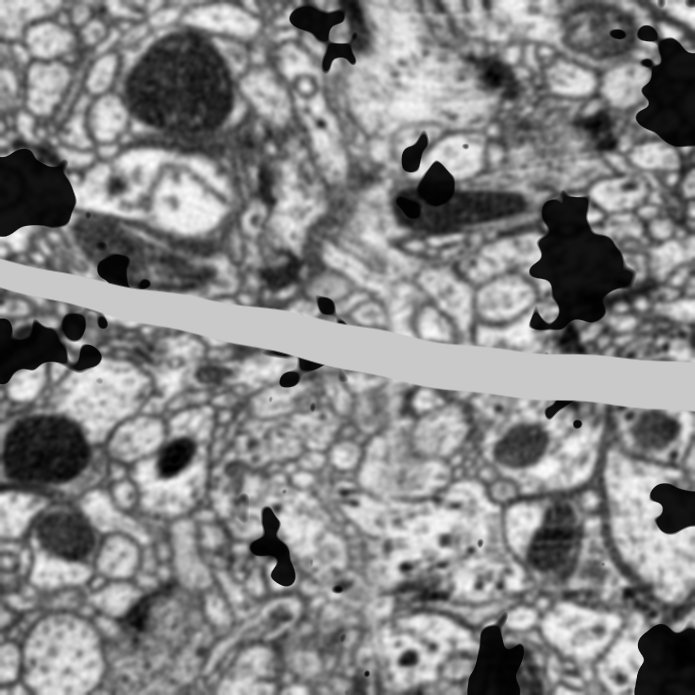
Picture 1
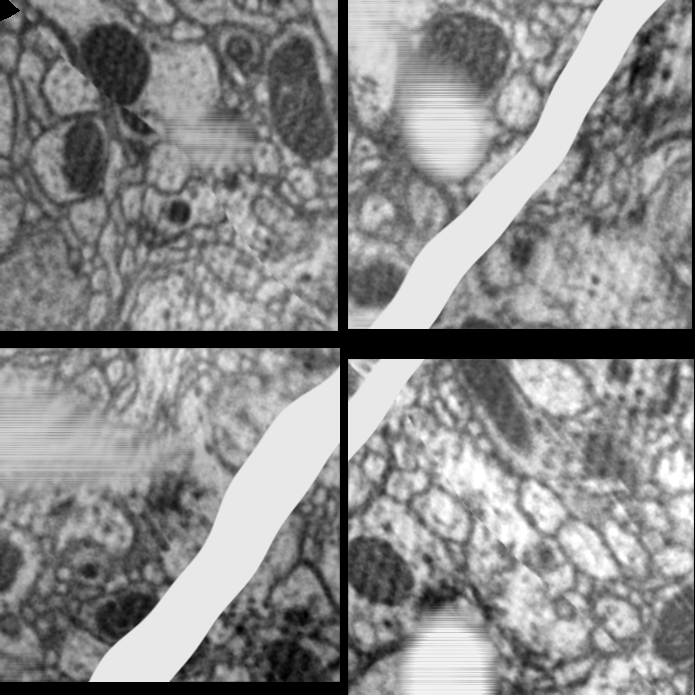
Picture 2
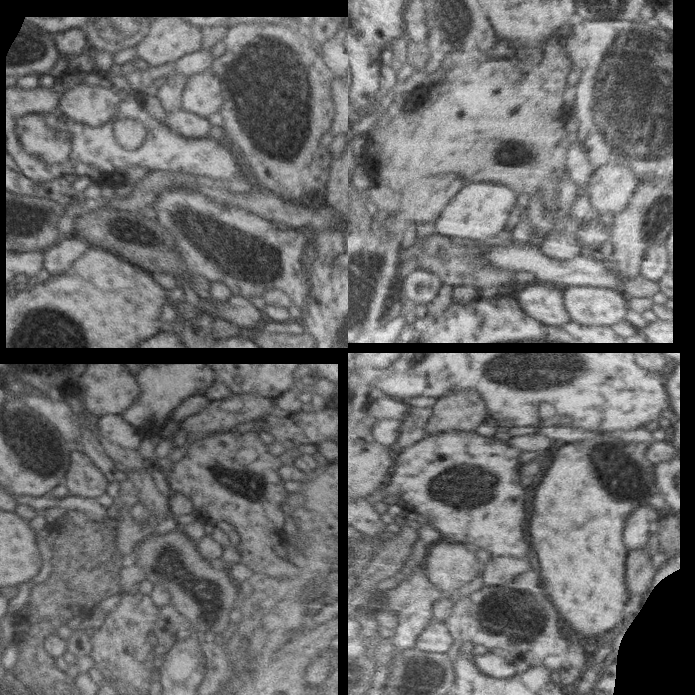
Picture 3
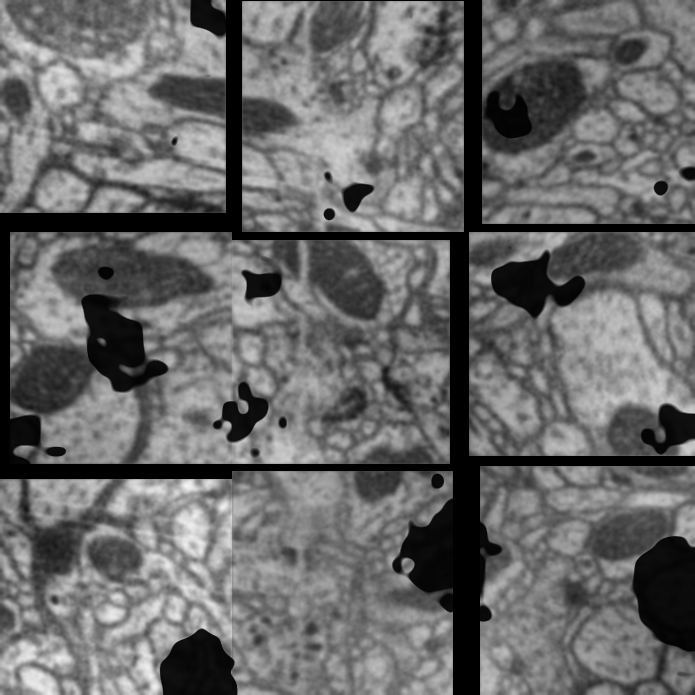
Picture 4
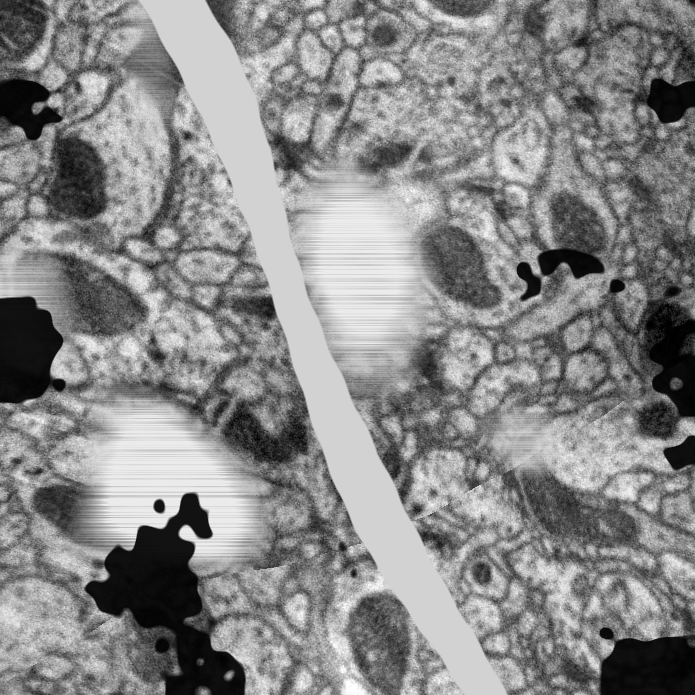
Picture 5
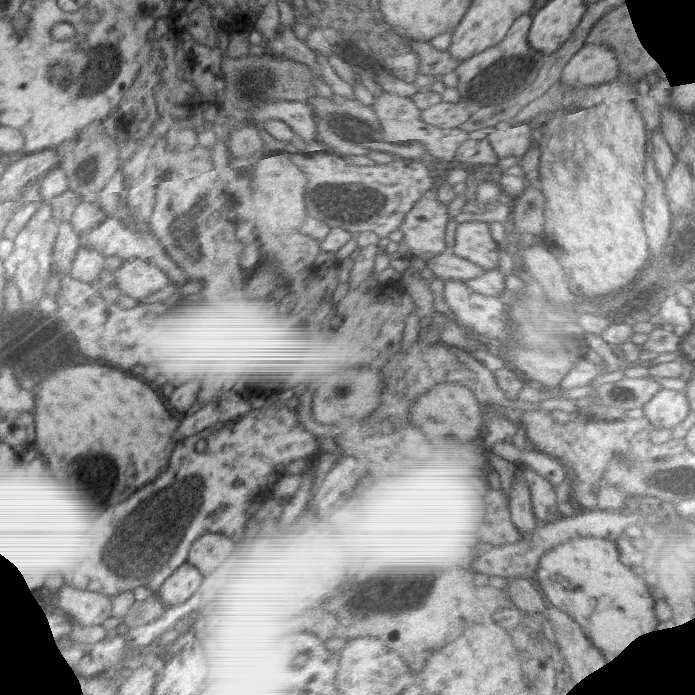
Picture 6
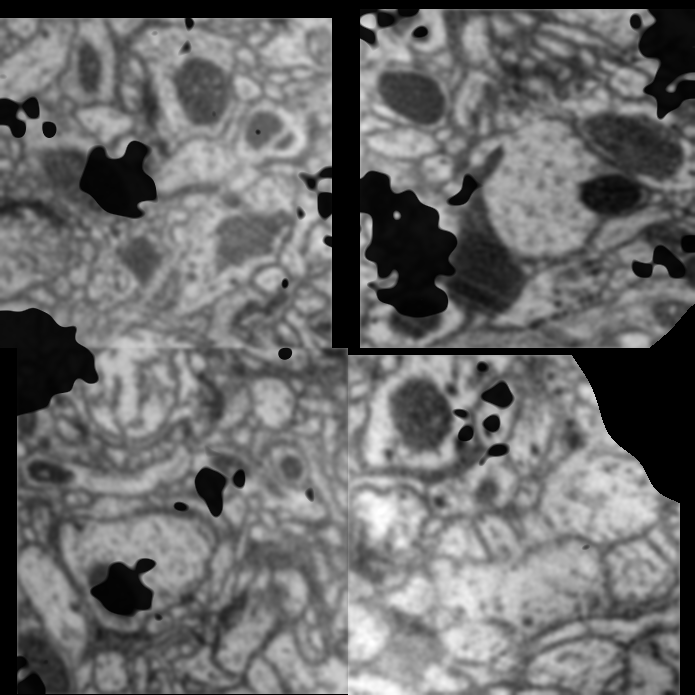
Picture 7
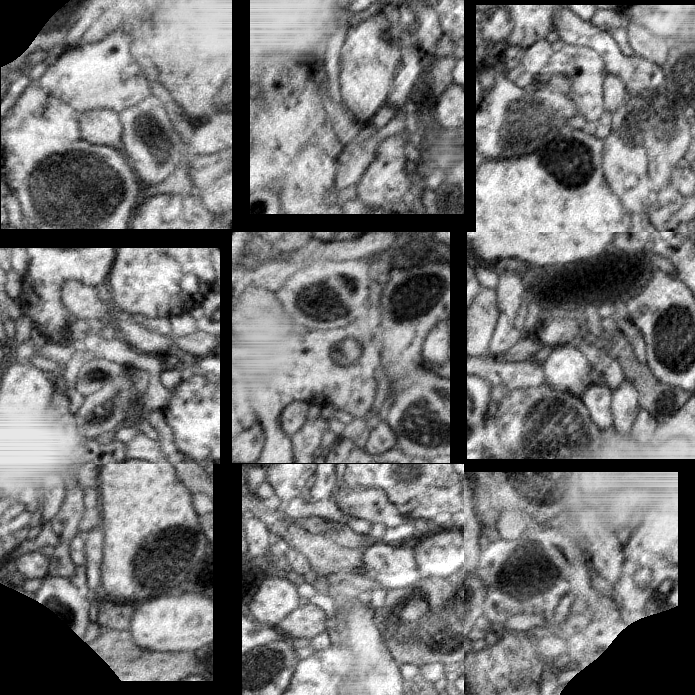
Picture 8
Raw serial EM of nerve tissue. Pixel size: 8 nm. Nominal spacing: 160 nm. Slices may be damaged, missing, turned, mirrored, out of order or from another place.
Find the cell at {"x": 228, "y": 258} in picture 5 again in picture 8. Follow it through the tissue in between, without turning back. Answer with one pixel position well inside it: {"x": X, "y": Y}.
{"x": 483, "y": 316}

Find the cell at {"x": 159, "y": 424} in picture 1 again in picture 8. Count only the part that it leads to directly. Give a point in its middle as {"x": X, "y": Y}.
{"x": 276, "y": 598}

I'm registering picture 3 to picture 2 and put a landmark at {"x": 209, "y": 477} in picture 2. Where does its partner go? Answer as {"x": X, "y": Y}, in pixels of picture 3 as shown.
{"x": 360, "y": 539}

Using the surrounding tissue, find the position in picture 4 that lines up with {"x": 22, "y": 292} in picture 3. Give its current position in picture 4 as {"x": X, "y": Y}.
{"x": 682, "y": 399}

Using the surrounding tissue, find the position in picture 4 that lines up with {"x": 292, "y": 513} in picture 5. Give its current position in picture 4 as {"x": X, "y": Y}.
{"x": 411, "y": 220}

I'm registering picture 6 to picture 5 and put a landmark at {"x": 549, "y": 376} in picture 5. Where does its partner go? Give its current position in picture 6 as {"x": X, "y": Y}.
{"x": 499, "y": 182}

